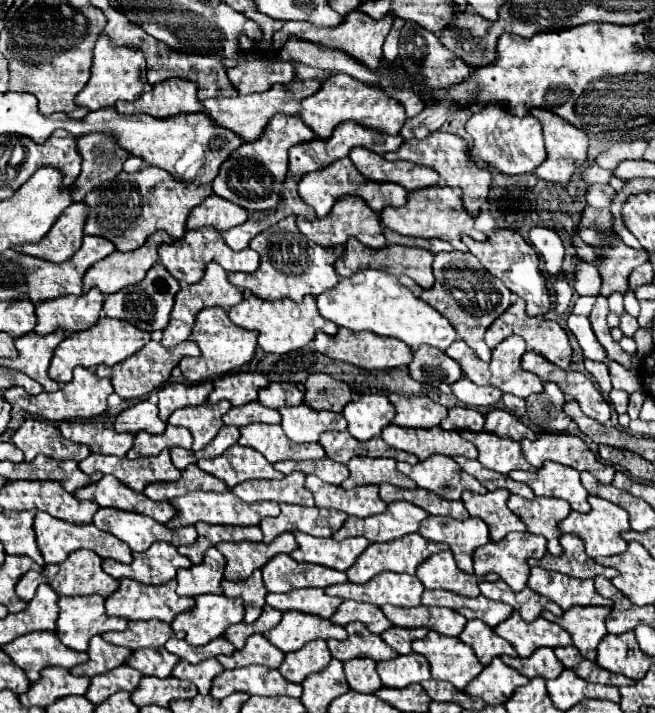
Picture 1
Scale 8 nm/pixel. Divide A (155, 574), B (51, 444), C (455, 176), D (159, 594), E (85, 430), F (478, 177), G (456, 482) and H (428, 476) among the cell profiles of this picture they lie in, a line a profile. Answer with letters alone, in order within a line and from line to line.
A
B
C F
D
E
G H

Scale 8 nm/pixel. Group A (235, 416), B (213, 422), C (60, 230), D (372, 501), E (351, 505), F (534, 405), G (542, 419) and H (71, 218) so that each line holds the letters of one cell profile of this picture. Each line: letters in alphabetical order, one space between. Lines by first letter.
A
B
C H
D E
F G

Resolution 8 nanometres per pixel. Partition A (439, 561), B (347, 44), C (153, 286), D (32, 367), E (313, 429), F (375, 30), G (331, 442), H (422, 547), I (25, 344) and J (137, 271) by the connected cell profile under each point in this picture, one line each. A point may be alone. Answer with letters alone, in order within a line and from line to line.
A
B F
C
D I
E
G
H
J

